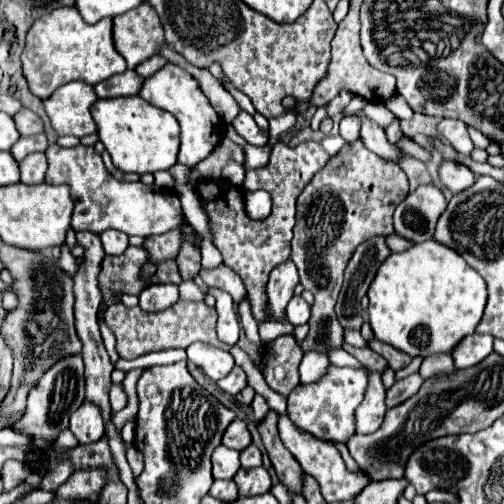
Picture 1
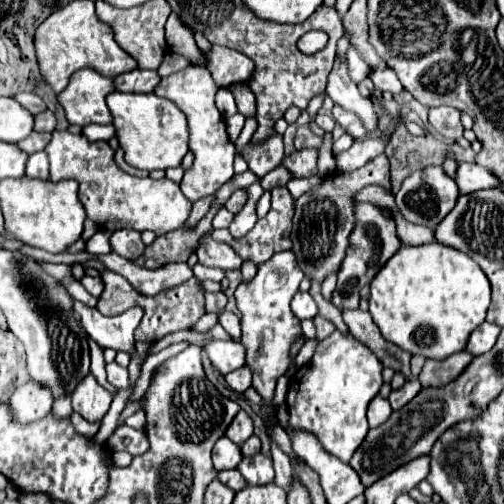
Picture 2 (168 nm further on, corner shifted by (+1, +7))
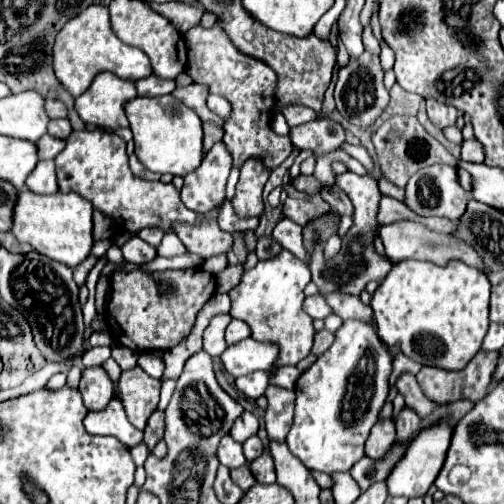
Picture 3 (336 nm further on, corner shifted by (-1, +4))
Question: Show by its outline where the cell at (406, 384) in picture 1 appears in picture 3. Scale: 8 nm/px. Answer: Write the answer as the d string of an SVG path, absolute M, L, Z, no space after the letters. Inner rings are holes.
M404 406L402 412L396 416L398 440L408 440L410 436L414 436L418 430L418 422L420 422L420 416L410 406Z

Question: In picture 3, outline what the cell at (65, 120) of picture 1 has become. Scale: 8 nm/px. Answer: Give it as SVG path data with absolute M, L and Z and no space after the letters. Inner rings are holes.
M100 72L86 92L82 92L74 108L82 122L102 126L102 128L128 128L128 120L124 116L124 102L136 96L136 88L132 82L122 80L110 72Z

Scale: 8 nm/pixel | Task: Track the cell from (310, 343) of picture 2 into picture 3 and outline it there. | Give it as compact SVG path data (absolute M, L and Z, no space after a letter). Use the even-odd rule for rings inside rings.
M326 329L316 332L311 352L317 357L322 355L326 350L328 350L334 340L335 334ZM326 335L328 335L328 338Z

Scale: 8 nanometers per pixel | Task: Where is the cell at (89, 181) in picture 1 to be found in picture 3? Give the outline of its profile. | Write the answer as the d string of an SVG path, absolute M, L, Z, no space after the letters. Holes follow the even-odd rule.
M80 130L66 138L66 148L54 158L60 192L80 192L94 210L100 210L114 222L118 232L138 234L142 228L160 228L174 232L174 224L194 224L196 214L180 202L174 184L150 182L136 178L128 168L126 142L114 134L100 130Z

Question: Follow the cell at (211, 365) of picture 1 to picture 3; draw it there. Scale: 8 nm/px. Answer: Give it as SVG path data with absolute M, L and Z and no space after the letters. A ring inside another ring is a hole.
M252 338L242 340L240 344L228 346L220 360L226 368L226 372L234 378L256 372L256 370L268 370L278 356L276 344L260 344Z

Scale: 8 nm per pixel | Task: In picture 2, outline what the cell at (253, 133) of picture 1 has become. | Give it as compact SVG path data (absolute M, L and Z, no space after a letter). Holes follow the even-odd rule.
M236 113L234 117L226 119L226 123L228 123L228 133L230 133L230 137L232 137L232 139L236 139L236 137L240 135L242 127L244 127L244 115Z

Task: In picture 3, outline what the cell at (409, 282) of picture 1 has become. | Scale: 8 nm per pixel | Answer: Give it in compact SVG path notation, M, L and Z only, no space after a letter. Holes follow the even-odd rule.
M422 260L396 262L390 274L382 280L372 296L374 320L380 340L394 350L400 350L408 358L444 370L462 370L472 356L480 350L489 328L490 282L482 270L464 264L462 260L450 260L446 266L438 266Z

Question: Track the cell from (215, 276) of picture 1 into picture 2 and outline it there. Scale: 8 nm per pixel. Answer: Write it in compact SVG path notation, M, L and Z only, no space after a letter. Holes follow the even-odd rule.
M206 233L198 247L196 247L196 255L198 261L206 267L220 267L224 271L228 269L240 269L242 259L238 257L238 253L234 253L234 249L230 249L230 245L220 243L212 237L212 233Z

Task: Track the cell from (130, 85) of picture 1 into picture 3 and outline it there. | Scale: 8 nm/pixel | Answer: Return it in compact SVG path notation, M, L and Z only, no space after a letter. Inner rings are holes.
M150 74L148 78L136 80L138 96L162 96L162 94L170 94L174 88L176 88L174 80L164 80L154 74Z

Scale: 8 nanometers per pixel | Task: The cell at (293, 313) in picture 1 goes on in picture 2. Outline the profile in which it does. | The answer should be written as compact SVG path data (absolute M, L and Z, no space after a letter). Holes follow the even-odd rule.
M296 293L292 299L292 311L298 319L314 319L318 315L318 307L310 293Z

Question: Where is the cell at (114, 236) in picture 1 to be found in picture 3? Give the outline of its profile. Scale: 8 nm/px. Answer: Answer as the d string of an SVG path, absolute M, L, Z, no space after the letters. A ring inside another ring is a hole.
M132 236L122 244L122 254L124 254L124 260L130 264L144 264L156 256L156 248L146 244L142 238Z

